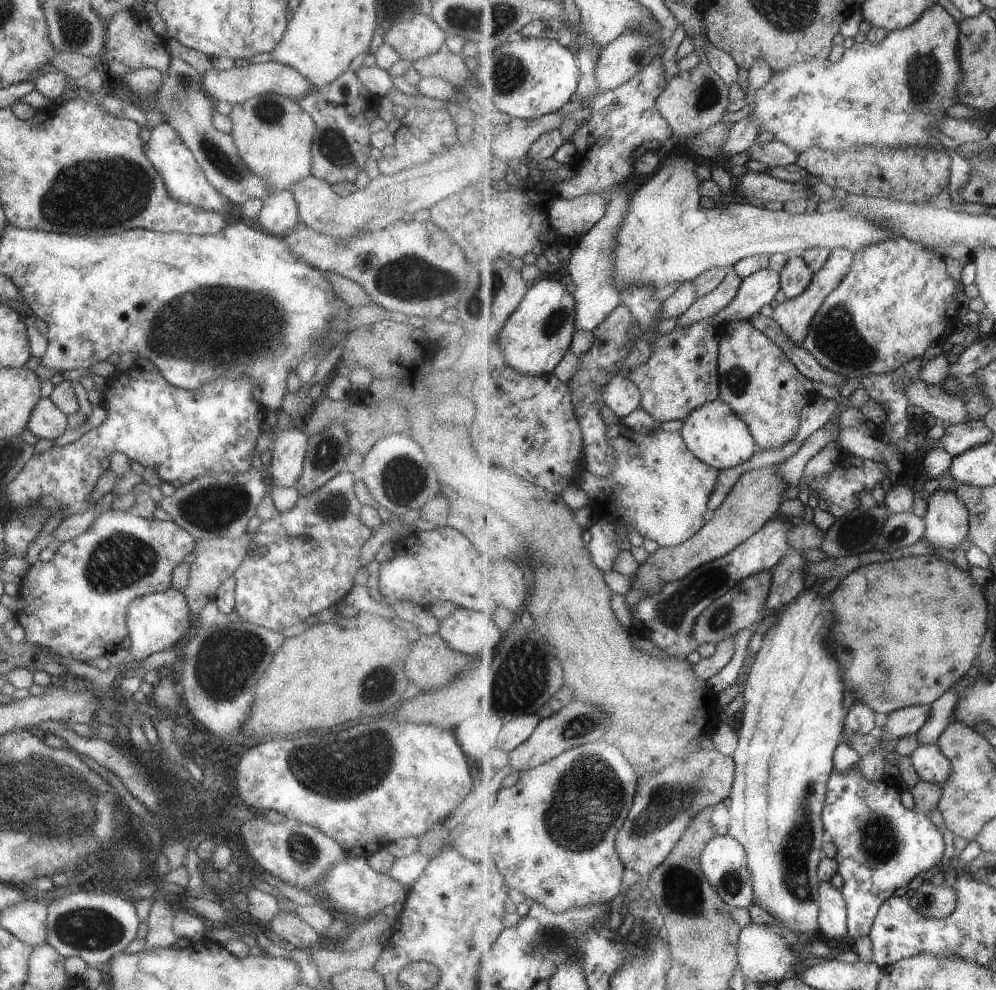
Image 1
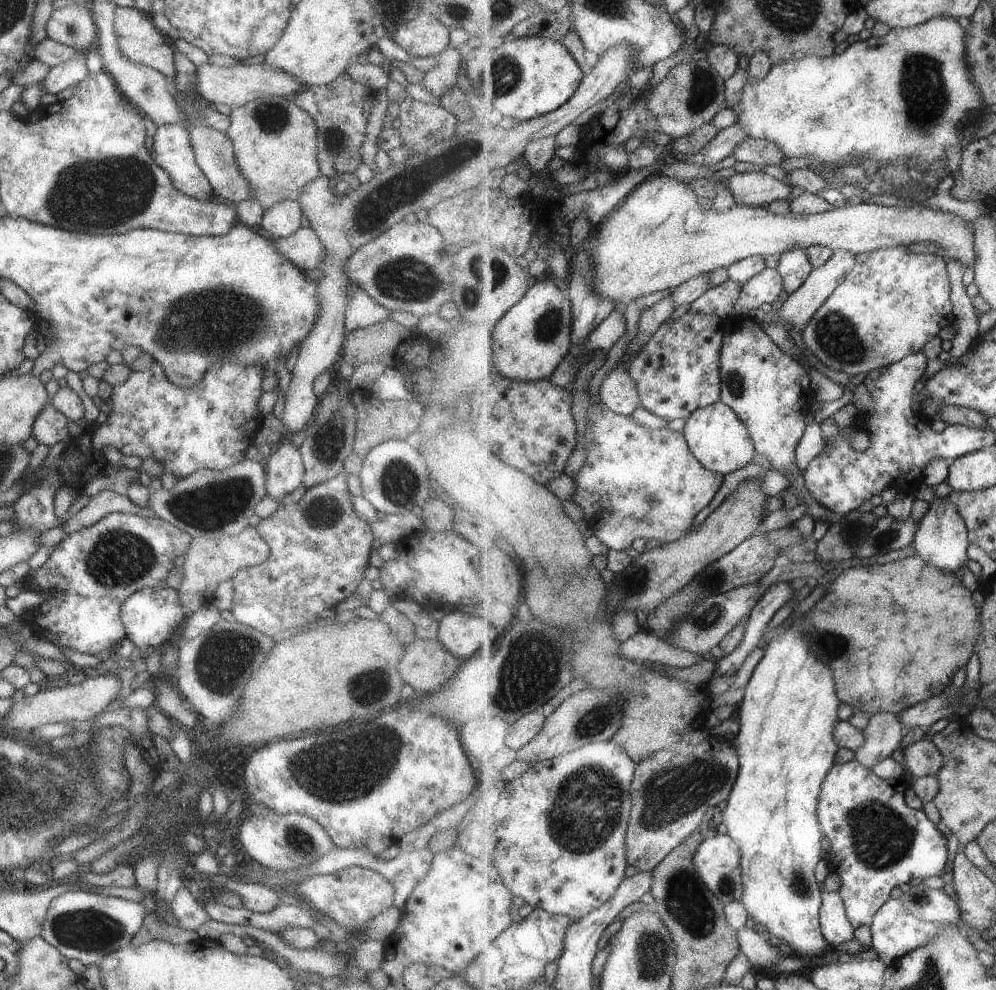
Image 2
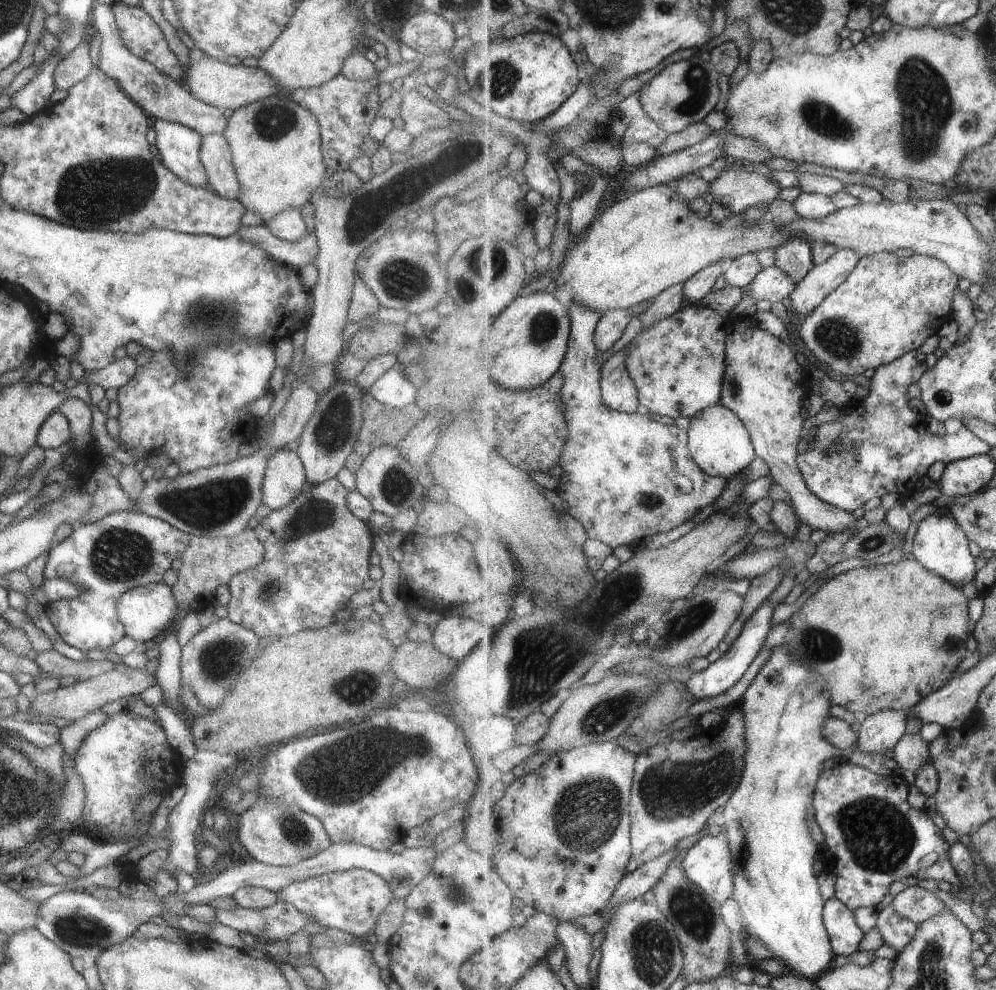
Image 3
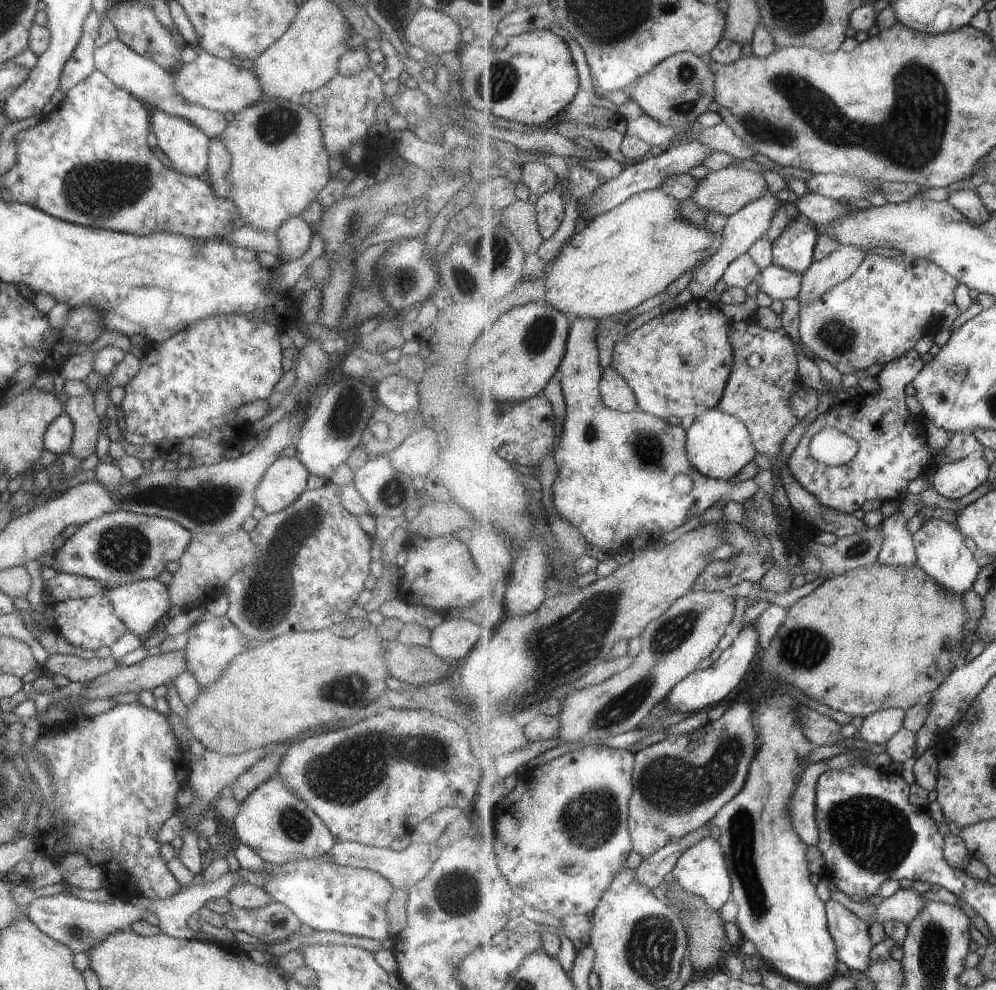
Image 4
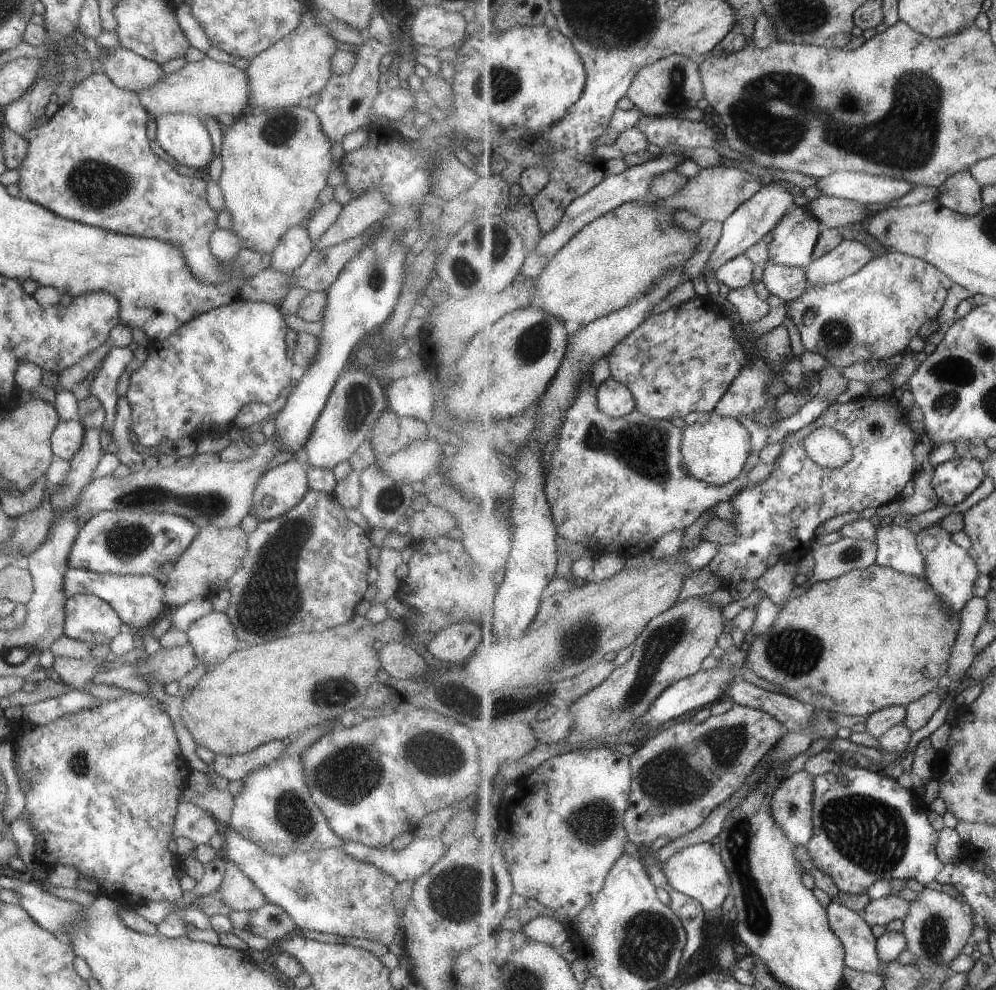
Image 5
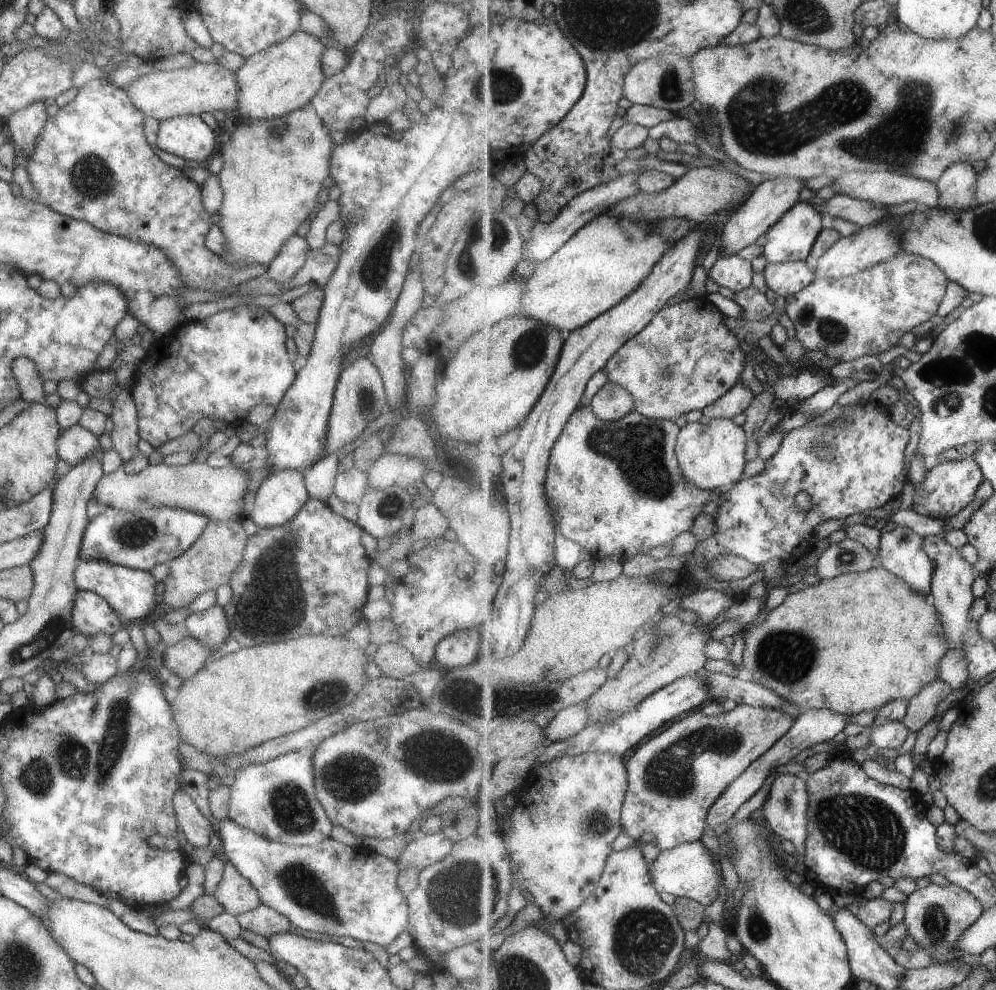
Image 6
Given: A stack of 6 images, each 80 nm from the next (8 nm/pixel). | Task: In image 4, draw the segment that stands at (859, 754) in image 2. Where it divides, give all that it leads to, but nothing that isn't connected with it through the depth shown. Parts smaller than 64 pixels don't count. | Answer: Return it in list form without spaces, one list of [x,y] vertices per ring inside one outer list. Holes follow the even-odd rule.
[[[901,707],[885,709],[862,719],[859,738],[867,744],[886,746],[894,734],[904,727],[906,710]]]

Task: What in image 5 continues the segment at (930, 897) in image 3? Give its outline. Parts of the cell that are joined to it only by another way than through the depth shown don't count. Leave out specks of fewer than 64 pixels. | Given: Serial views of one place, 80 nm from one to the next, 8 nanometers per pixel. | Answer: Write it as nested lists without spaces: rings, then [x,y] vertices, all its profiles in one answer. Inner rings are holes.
[[[890,894],[878,900],[870,900],[869,904],[861,911],[865,922],[871,927],[876,925],[888,926],[895,920],[904,920],[909,914],[911,902],[905,900],[901,894]]]

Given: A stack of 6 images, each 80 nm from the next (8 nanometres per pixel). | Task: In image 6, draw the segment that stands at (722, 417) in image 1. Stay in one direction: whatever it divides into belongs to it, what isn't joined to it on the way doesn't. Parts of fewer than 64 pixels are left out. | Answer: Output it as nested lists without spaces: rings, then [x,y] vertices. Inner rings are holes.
[[[703,416],[686,424],[677,438],[676,453],[685,478],[705,490],[724,490],[743,480],[747,452],[747,434],[731,419]]]

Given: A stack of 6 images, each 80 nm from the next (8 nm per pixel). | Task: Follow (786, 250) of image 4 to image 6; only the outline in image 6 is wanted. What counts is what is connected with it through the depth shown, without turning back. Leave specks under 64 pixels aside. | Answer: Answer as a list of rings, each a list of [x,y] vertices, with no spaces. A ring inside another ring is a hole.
[[[799,202],[795,204],[771,230],[767,230],[764,245],[764,257],[768,263],[783,263],[787,260],[805,260],[811,255],[813,246],[822,234],[821,212],[813,207],[814,202]]]

